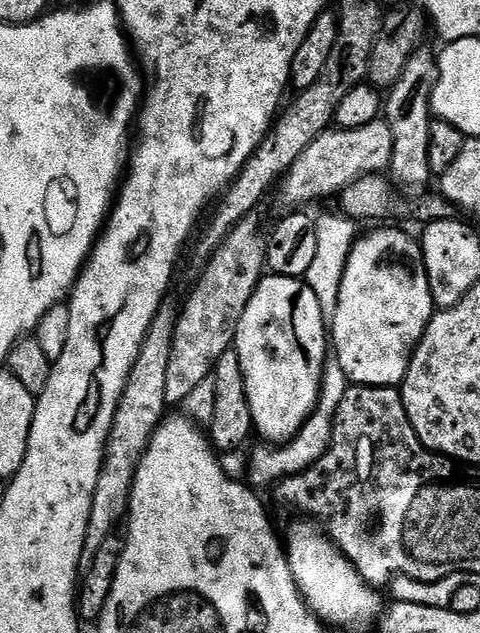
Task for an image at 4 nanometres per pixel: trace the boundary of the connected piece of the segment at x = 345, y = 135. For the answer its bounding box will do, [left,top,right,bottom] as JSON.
[281,119,392,207]

